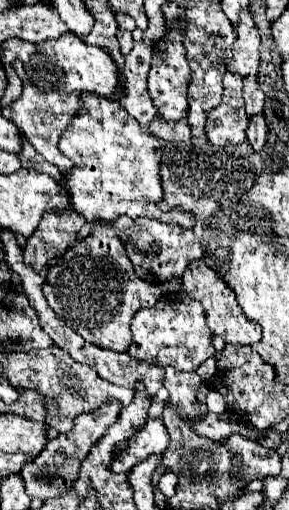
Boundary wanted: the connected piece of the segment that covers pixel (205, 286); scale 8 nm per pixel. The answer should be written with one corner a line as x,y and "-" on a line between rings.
203,259
191,261
189,267
185,269
181,281
183,281
185,293
189,293
189,297
197,299
203,305
203,309
207,313
207,323
215,335
225,337
225,341
233,343
233,345
251,345
261,339
261,327
247,321
247,317
241,313
241,307
237,305
237,301
233,297
233,291
225,285
225,281
221,281
221,277
213,269
207,267
207,263

